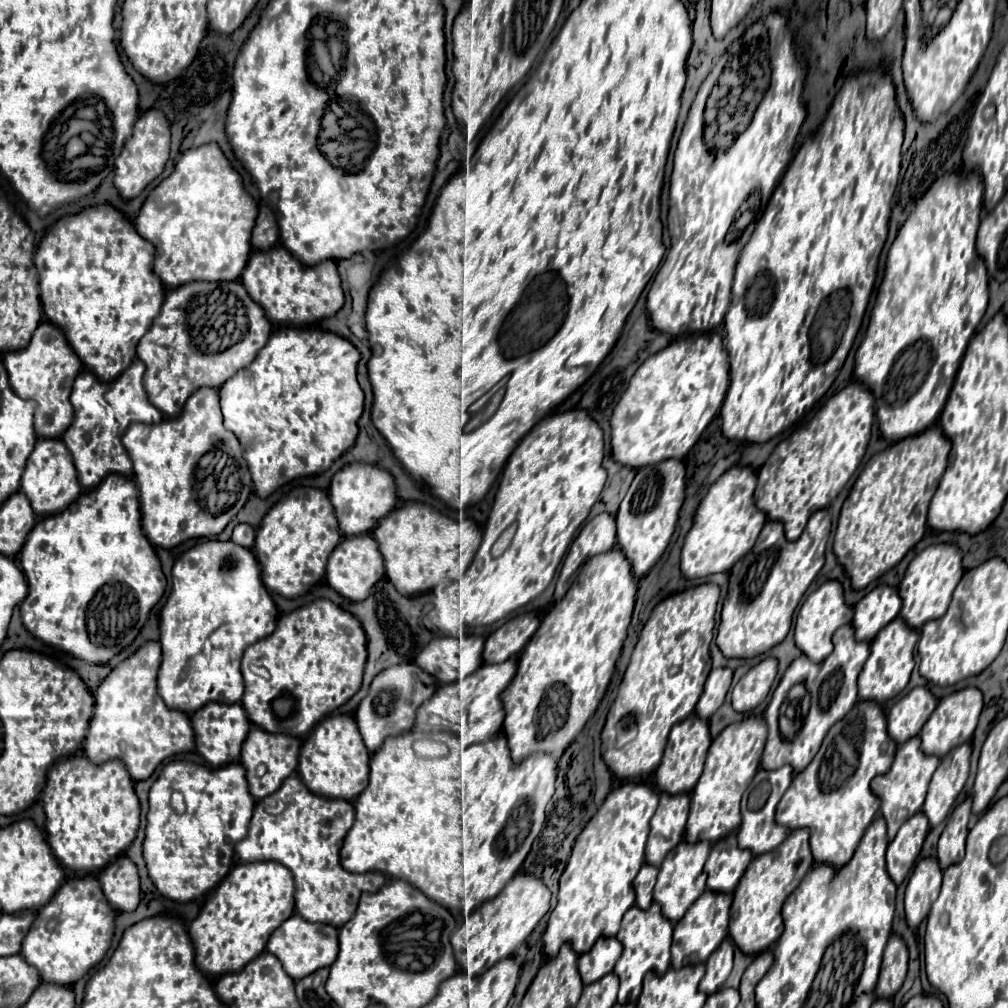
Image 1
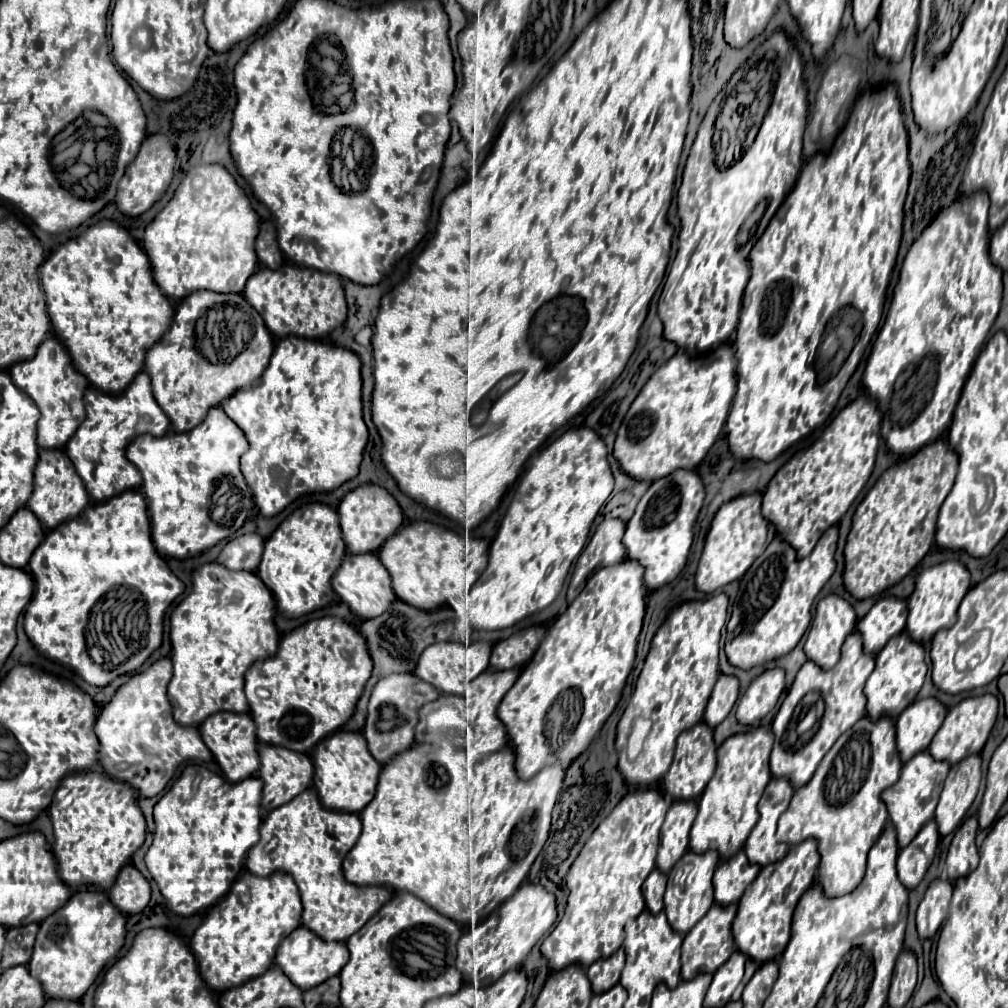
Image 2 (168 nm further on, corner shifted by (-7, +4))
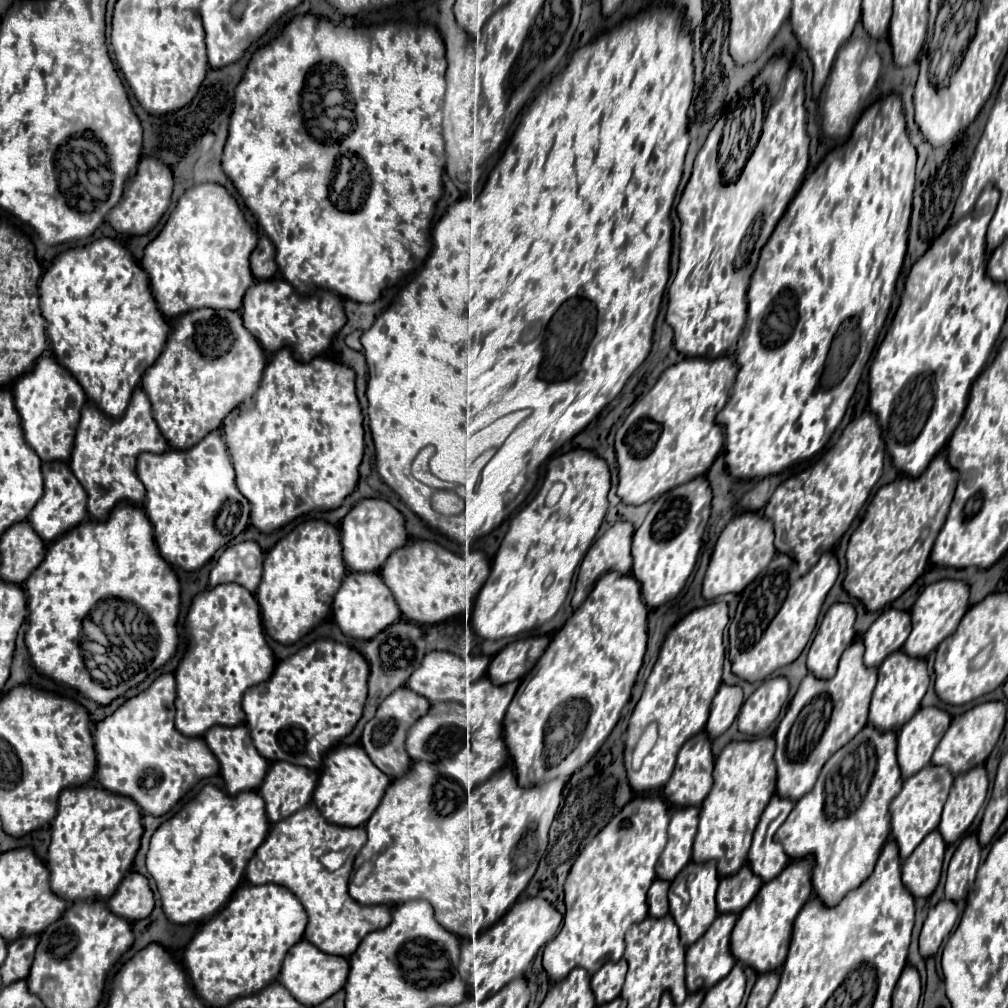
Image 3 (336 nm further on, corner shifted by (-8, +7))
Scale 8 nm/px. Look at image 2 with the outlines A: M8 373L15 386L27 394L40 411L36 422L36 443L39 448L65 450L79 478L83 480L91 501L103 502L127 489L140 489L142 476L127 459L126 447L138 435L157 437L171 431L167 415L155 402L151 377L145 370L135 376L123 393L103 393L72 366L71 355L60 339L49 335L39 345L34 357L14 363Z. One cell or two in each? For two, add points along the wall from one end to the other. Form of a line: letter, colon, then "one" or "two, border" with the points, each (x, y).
A: two, border (90, 385), (82, 395), (85, 411), (84, 419), (70, 436), (64, 448)

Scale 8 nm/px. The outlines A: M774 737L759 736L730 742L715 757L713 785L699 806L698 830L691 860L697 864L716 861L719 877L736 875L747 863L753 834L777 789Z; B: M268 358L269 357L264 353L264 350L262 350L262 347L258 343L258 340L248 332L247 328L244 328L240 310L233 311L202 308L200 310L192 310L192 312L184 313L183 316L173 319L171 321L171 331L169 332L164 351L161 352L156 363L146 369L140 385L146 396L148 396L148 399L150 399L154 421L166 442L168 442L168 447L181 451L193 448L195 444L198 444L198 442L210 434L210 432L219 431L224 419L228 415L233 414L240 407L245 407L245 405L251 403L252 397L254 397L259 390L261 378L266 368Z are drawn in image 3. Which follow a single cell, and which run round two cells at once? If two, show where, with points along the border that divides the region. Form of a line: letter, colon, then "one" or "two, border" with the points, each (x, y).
A: one
B: one

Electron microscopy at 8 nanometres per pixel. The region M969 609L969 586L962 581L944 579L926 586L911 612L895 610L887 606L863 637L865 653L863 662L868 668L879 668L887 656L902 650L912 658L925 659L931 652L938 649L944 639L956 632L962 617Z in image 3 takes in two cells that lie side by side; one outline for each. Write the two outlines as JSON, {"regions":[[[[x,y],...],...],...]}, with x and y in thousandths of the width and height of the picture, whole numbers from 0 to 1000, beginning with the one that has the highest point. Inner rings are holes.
{"regions":[[[[937,574],[919,581],[909,598],[905,600],[904,627],[894,643],[905,653],[918,654],[924,647],[931,644],[937,634],[948,627],[954,612],[961,604],[961,581],[954,576]]],[[[880,601],[856,632],[856,657],[861,663],[872,663],[880,651],[897,641],[904,627],[904,610]]]]}

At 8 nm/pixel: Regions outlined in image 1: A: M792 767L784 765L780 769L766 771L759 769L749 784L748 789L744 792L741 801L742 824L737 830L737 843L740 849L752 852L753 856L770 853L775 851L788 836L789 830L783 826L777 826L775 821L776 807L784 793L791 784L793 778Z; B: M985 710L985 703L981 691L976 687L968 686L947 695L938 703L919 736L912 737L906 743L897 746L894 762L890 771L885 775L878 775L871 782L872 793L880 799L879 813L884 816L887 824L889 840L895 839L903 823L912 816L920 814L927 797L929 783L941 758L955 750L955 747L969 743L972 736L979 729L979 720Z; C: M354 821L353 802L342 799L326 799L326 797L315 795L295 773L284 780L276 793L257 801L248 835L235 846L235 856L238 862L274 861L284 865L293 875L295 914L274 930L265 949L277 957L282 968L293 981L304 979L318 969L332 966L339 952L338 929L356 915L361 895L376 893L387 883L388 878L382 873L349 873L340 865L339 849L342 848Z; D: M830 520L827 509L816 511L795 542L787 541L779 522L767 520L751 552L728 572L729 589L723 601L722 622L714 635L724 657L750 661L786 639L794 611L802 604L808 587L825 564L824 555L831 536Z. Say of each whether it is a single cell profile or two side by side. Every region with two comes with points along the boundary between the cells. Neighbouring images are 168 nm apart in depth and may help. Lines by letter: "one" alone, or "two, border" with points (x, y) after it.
A: one
B: two, border (919, 735), (920, 749), (926, 754), (933, 754), (940, 758)
C: two, border (295, 914), (310, 922), (331, 924), (337, 929)
D: one

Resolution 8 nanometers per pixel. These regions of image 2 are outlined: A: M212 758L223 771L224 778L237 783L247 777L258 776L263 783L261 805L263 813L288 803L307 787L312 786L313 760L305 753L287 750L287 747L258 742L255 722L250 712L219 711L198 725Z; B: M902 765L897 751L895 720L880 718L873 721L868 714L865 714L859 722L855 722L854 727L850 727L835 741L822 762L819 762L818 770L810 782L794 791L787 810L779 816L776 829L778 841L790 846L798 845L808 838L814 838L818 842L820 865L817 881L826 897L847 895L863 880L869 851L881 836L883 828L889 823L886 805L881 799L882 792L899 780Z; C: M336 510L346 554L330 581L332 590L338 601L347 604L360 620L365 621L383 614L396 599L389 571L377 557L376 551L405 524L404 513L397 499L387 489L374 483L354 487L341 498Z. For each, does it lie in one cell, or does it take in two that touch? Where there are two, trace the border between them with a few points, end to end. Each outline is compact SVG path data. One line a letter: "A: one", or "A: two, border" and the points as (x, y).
A: two, border (258, 742), (256, 746), (259, 762), (257, 774)
B: one
C: two, border (346, 552), (361, 553), (375, 553)

